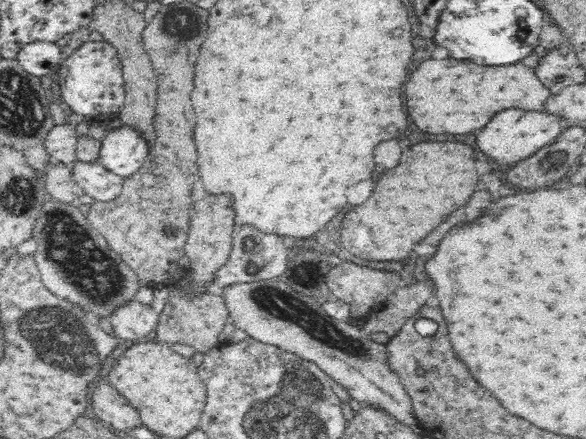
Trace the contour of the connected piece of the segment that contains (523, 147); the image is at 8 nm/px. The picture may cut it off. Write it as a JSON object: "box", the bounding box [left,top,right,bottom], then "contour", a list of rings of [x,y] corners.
{"box":[478,107,566,164],"contour":[[[508,107],[506,111],[500,111],[478,135],[478,145],[484,153],[498,159],[500,163],[514,164],[516,161],[530,157],[545,145],[554,143],[554,140],[566,129],[564,118],[560,115],[545,110],[530,111],[520,107]]]}

